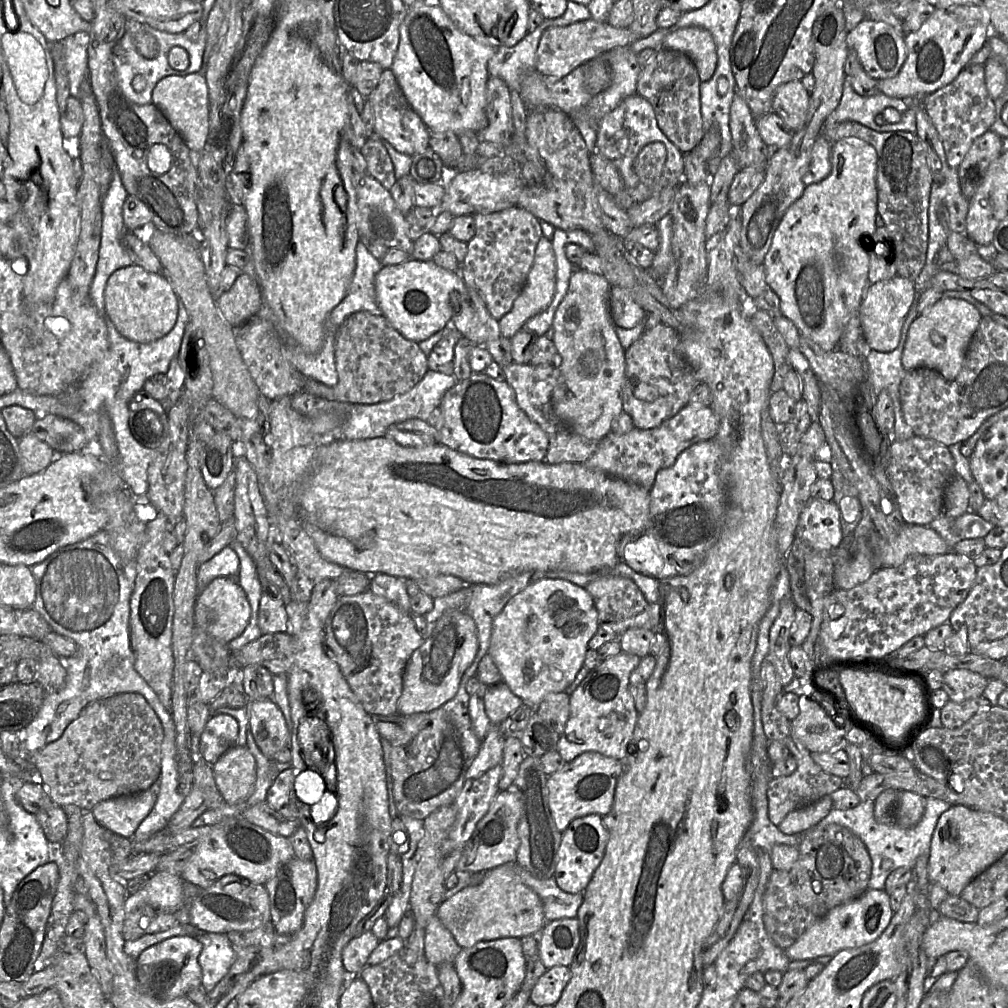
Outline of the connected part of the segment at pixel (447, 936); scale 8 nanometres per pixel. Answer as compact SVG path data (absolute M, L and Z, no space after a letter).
M436 913L431 917L425 930L425 958L437 967L443 963L454 963L461 947L436 916Z

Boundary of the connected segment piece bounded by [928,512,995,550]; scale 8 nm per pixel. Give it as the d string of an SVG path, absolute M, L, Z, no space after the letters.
M966 512L957 518L950 518L942 513L928 527L935 530L953 550L954 546L962 540L984 538L995 525L975 512Z

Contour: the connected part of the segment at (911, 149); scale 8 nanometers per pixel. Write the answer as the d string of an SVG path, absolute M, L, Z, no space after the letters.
M824 121L820 135L831 144L847 137L856 137L875 148L878 156L878 213L894 239L897 275L915 281L926 264L929 238L928 209L933 178L926 144L917 133L877 132L853 121L836 124L825 124Z

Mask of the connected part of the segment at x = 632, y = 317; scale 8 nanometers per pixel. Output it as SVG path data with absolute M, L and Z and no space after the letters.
M611 286L609 304L611 316L616 326L629 329L646 319L646 311L625 288Z

